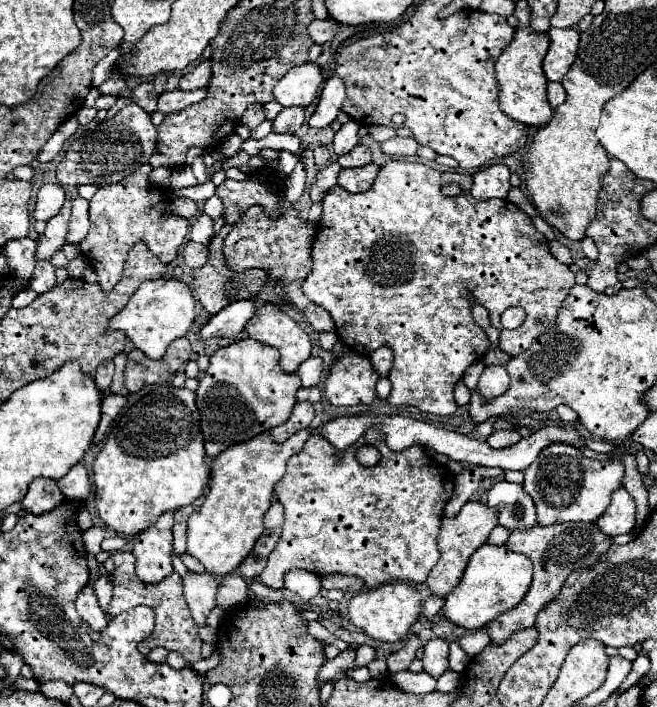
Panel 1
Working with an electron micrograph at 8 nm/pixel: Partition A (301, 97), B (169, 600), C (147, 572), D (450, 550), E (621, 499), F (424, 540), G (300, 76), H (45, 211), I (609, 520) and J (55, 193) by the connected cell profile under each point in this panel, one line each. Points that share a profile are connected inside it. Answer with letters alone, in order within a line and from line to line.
A G
B
C
D
E I
F
H J

